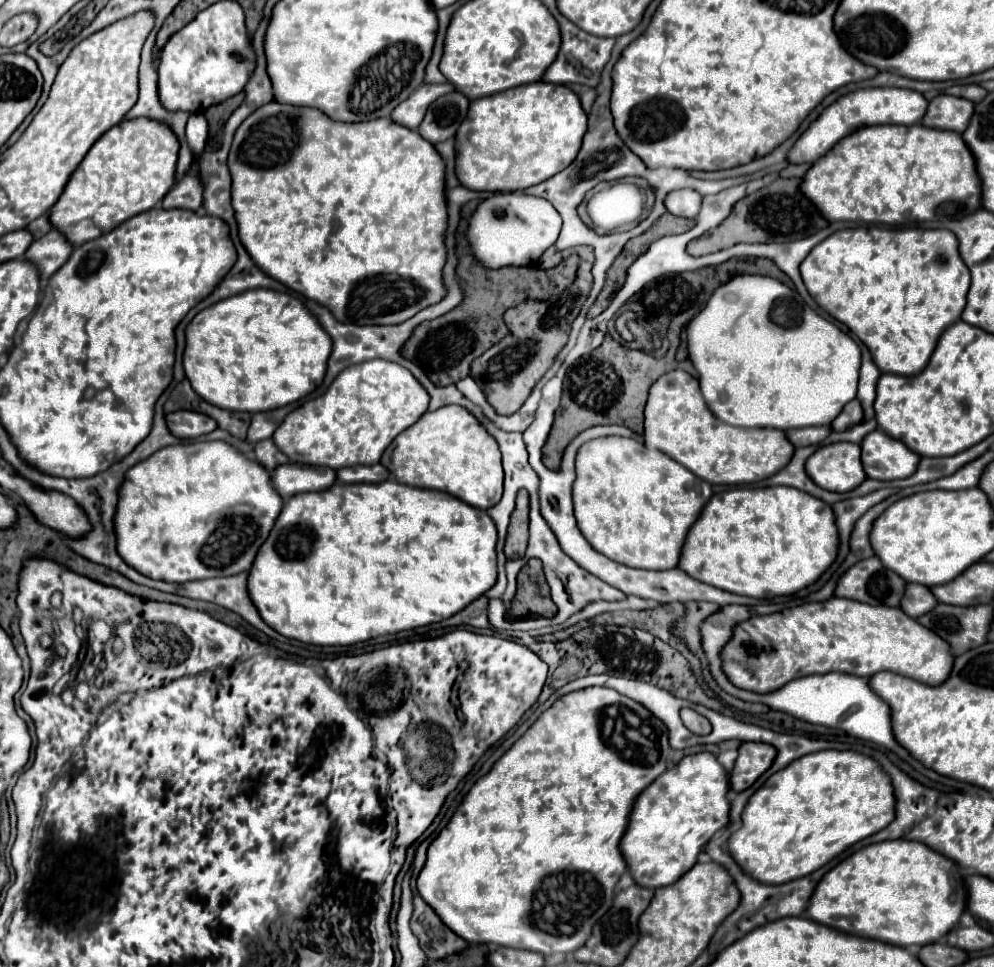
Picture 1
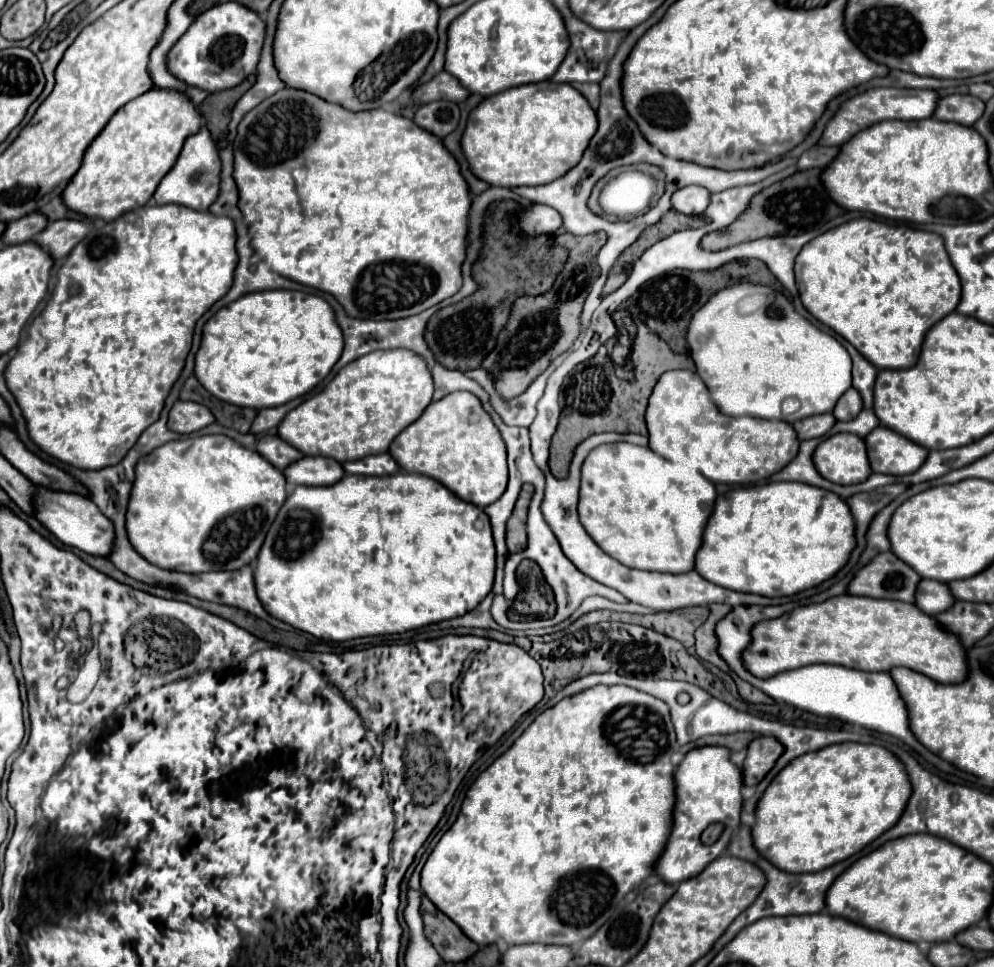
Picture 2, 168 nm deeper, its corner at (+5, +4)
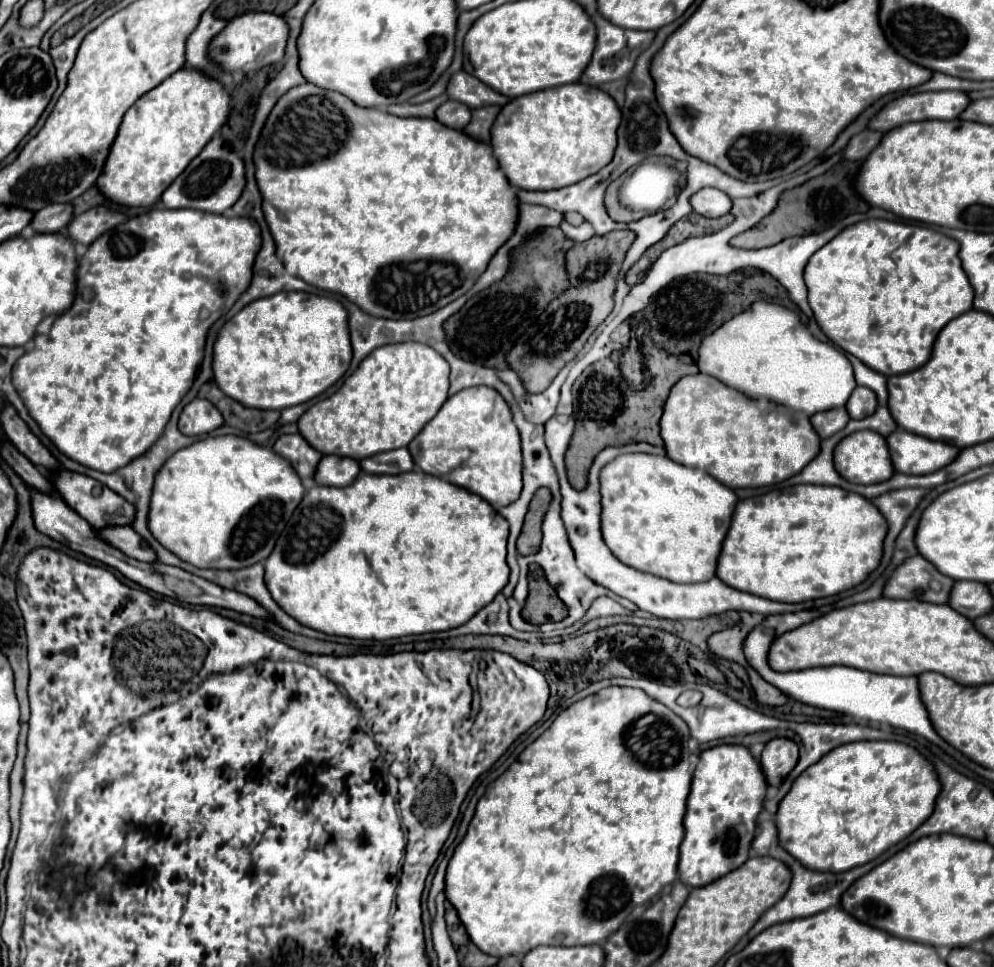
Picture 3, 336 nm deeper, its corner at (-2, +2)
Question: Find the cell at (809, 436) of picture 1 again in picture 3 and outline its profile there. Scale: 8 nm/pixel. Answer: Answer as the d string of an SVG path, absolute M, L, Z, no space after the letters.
M833 408L829 412L817 412L817 416L811 416L811 424L819 438L829 438L835 432L843 430L849 422L849 414L845 408Z

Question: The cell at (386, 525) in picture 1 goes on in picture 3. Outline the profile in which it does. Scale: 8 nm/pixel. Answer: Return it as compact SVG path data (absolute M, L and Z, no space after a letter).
M411 470L397 476L375 476L361 472L357 480L349 486L335 488L335 486L313 486L295 508L291 520L287 522L285 530L281 532L271 556L265 562L265 584L273 596L273 600L299 624L309 626L313 630L331 634L331 636L347 636L347 638L361 638L361 640L389 640L409 634L425 634L425 632L441 632L451 630L465 624L471 616L475 616L481 608L485 608L507 584L509 566L505 562L507 556L507 536L509 524L507 520L483 498L477 494L443 482L431 474L421 470Z

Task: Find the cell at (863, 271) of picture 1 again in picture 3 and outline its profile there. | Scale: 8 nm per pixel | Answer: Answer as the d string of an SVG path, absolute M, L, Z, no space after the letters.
M863 220L847 226L805 266L809 306L821 330L845 352L857 356L869 368L893 376L921 368L929 356L939 330L965 310L973 308L973 288L957 256L959 244L931 228L889 220Z

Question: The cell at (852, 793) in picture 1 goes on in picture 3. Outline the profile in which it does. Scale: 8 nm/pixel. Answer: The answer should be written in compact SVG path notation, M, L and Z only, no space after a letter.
M887 740L843 744L801 772L791 790L779 802L775 816L779 844L809 870L847 872L849 868L877 858L889 846L901 842L917 830L931 816L939 790L933 766L907 744Z

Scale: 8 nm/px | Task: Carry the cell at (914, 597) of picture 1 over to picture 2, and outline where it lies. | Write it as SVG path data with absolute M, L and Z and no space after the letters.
M922 580L918 584L916 592L916 606L932 616L942 614L952 608L956 598L952 596L950 588L946 582L936 582L936 580Z

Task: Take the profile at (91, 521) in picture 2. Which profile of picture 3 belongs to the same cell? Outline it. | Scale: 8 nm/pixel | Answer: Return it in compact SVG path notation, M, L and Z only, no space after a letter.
M101 528L97 530L101 534L105 534L109 540L109 544L113 544L113 548L117 548L119 552L125 552L129 558L141 560L141 562L155 562L155 554L153 550L143 542L143 538L139 534L133 532L133 528Z

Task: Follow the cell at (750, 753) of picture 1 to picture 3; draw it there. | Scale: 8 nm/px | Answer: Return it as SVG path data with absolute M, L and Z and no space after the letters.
M775 738L765 744L761 754L761 768L769 786L779 786L799 760L799 748L793 740Z

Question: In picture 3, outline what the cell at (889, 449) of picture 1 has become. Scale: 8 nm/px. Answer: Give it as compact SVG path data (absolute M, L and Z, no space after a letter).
M895 430L887 438L889 454L895 472L905 474L929 474L947 466L957 456L959 448L945 442L935 442L905 430Z

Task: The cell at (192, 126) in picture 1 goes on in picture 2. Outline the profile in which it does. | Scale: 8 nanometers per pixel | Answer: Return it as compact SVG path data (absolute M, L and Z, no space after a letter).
M202 126L198 134L190 136L184 142L178 162L162 178L162 182L154 194L154 200L158 204L180 204L180 206L188 206L192 210L208 210L220 194L220 170L222 170L222 162L220 162L218 150L210 138L208 128Z

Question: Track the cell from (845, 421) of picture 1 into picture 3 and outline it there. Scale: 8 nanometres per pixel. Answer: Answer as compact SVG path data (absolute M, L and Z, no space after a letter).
M857 386L853 390L853 394L849 396L845 408L847 408L851 418L865 418L865 416L871 416L875 412L877 398L875 398L875 394L869 388Z

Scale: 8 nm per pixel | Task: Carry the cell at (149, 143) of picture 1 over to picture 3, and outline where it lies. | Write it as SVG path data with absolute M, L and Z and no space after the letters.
M181 68L181 72L169 76L161 88L153 88L153 92L141 96L141 100L137 100L137 104L133 104L133 108L129 108L125 114L125 120L117 132L117 140L113 142L113 152L109 152L109 160L105 162L105 172L101 172L101 180L97 180L99 192L121 206L153 206L169 188L169 184L211 140L211 136L225 124L229 108L231 98L219 82L209 80L197 70L191 72L191 68Z

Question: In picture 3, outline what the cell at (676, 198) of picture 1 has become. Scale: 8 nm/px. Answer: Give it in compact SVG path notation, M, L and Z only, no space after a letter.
M701 188L691 196L689 202L693 212L707 218L717 218L731 210L731 198L717 188Z

